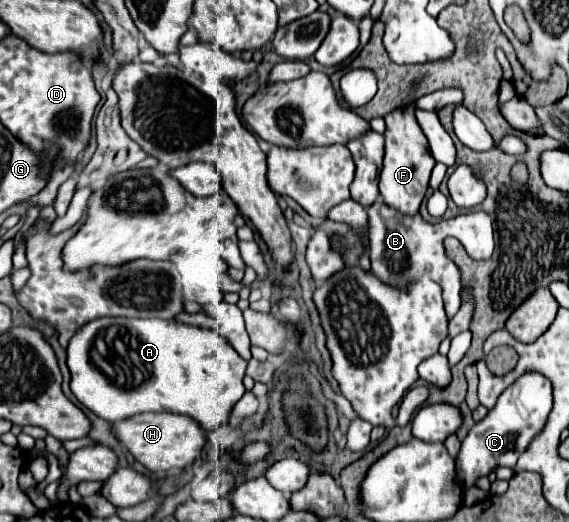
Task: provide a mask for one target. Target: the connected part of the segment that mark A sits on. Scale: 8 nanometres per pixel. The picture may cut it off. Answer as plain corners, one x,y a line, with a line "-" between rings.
99,318
93,320
69,340
67,366
71,372
71,392
95,416
117,422
141,412
185,414
199,422
207,432
219,430
229,422
235,402
245,394
245,360
215,330
185,326
177,320
159,318

